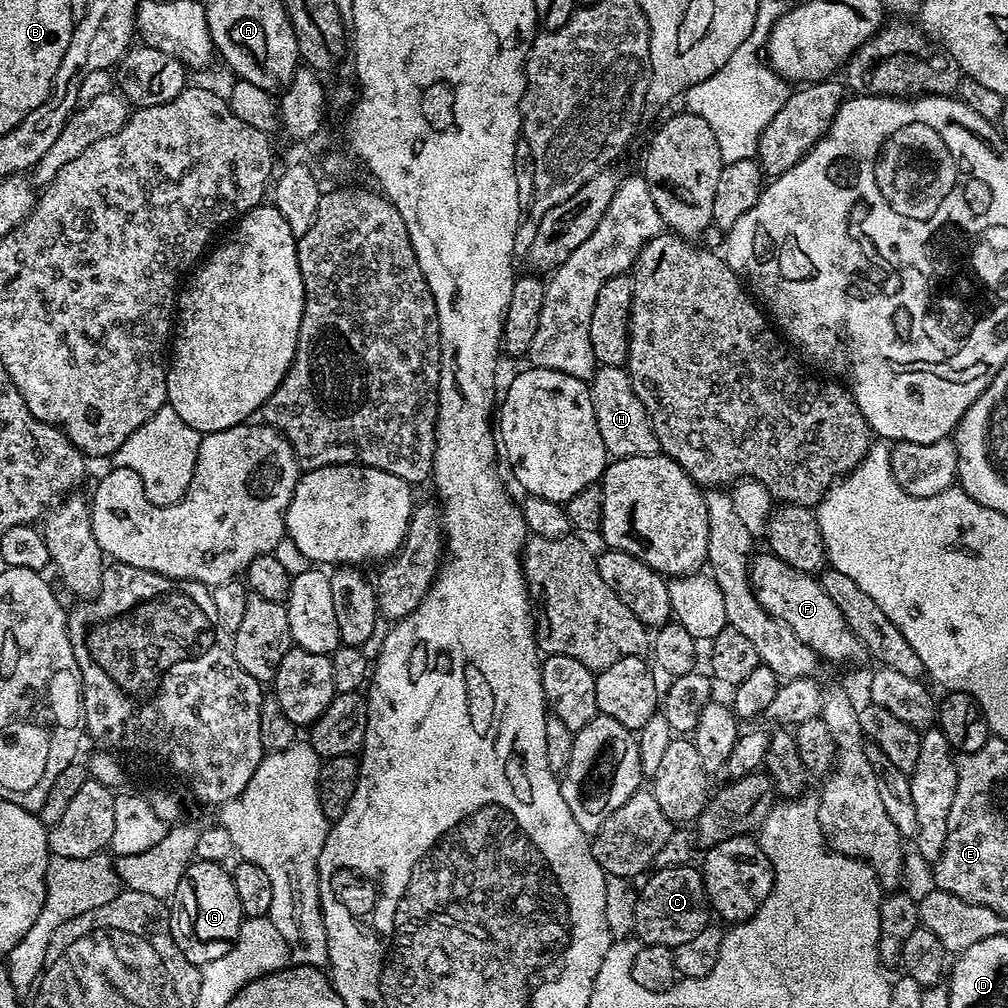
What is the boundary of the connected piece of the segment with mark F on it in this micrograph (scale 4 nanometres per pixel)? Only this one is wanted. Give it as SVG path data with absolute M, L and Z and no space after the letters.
M767 550L757 551L750 561L750 575L752 578L752 593L758 602L770 614L774 614L810 650L814 650L821 661L833 660L836 664L844 664L847 660L856 660L862 656L860 639L853 634L846 618L842 618L842 610L834 606L830 594L822 590L819 579L807 572L800 572L790 567L782 558L772 555Z

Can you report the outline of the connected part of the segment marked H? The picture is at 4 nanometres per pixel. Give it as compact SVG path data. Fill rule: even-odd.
M597 367L590 381L590 387L594 402L594 418L598 422L598 434L602 434L602 442L609 457L621 460L655 456L660 452L660 443L646 414L646 406L642 406L638 394L634 394L628 373L623 367Z

